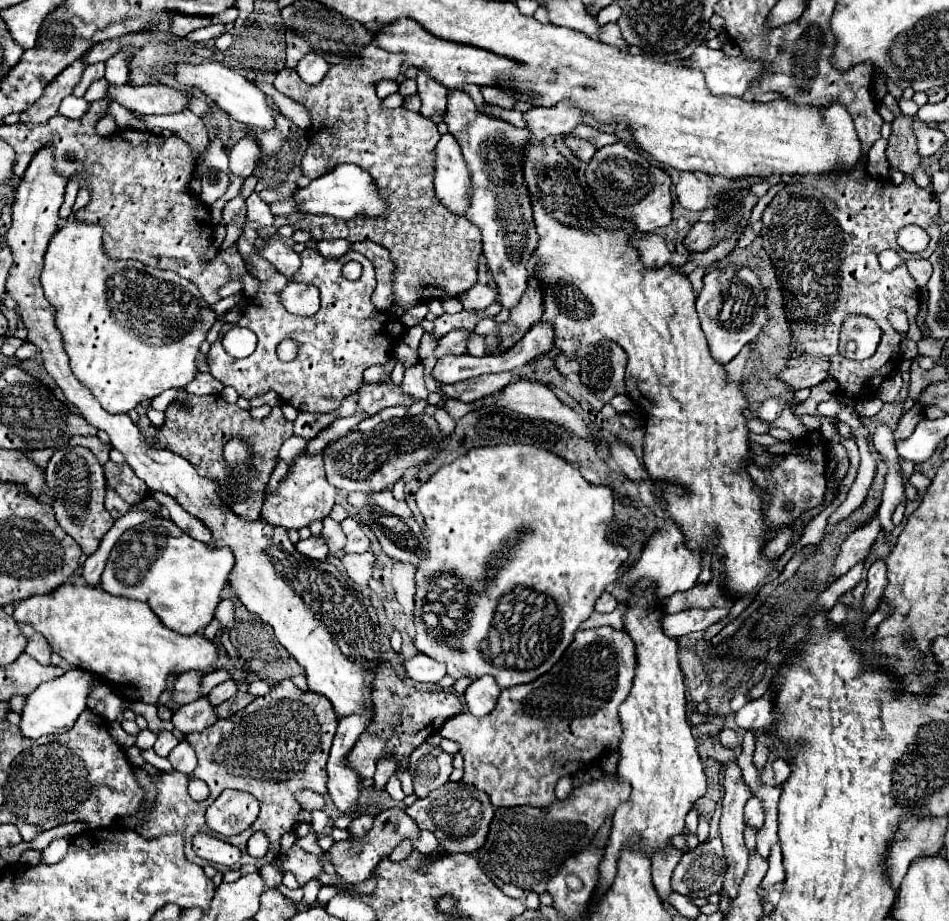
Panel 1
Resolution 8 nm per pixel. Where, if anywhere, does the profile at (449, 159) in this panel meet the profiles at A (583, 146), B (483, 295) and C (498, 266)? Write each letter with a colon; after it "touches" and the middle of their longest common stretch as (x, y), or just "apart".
A: apart
B: apart
C: touches (468, 166)

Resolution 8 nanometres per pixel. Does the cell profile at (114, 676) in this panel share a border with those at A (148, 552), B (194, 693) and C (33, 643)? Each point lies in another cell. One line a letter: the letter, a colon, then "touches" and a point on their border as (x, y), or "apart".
A: touches (151, 609)
B: touches (194, 669)
C: touches (39, 633)

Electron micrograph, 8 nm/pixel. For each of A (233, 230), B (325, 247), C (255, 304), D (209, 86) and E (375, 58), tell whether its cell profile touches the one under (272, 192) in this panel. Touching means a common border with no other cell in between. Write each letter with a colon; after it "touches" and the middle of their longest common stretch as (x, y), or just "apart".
A: apart
B: apart
C: apart
D: touches (267, 129)
E: touches (305, 153)

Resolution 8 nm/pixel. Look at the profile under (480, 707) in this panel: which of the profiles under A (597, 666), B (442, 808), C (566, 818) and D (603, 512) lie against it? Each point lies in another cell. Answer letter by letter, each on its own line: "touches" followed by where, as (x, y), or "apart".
A: touches (485, 714)
B: apart
C: apart
D: touches (492, 676)

